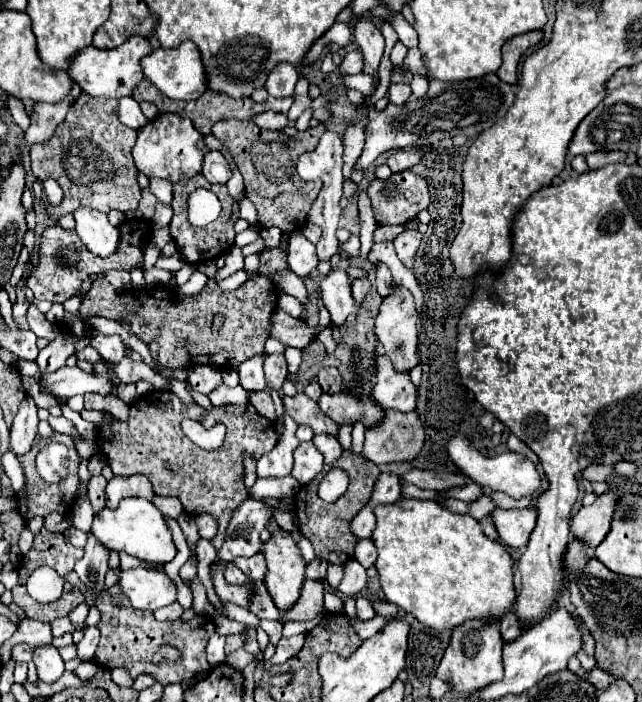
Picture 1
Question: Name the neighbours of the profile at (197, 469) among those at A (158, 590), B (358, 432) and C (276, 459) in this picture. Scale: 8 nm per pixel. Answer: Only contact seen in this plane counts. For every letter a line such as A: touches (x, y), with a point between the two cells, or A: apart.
A: apart
B: apart
C: touches (269, 451)

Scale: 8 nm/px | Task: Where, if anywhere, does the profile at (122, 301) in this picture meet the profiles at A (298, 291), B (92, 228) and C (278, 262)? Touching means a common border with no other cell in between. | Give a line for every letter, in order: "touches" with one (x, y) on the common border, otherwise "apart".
A: touches (274, 283)
B: apart
C: touches (265, 275)

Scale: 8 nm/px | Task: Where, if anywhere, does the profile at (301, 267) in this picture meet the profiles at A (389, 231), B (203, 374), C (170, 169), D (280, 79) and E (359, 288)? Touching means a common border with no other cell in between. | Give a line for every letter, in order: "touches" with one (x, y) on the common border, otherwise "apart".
A: apart
B: apart
C: apart
D: apart
E: apart

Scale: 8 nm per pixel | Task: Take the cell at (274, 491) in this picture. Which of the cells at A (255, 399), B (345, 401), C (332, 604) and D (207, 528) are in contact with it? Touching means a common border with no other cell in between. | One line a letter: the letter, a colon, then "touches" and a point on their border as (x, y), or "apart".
A: apart
B: apart
C: apart
D: apart

